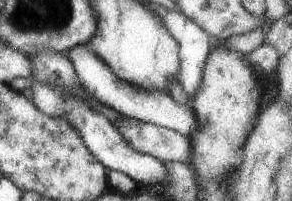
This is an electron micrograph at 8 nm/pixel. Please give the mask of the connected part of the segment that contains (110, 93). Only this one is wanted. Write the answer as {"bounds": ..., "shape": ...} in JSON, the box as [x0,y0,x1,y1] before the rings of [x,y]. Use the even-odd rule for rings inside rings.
{"bounds":[67,43,195,137],"shape":[[[83,43],[67,50],[67,58],[74,67],[77,81],[85,92],[96,101],[108,108],[112,108],[124,117],[132,117],[144,122],[154,123],[172,130],[181,135],[190,137],[195,129],[195,116],[192,109],[186,104],[177,104],[166,93],[137,89],[134,85],[118,80],[115,74],[99,59],[92,54]]]}

